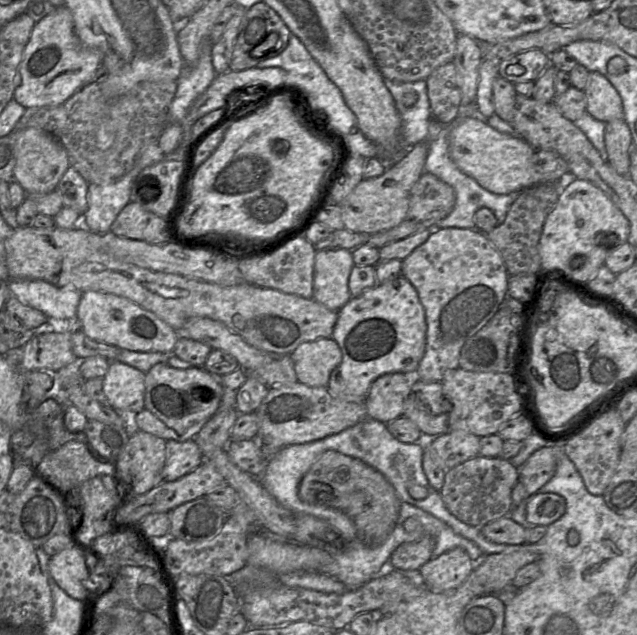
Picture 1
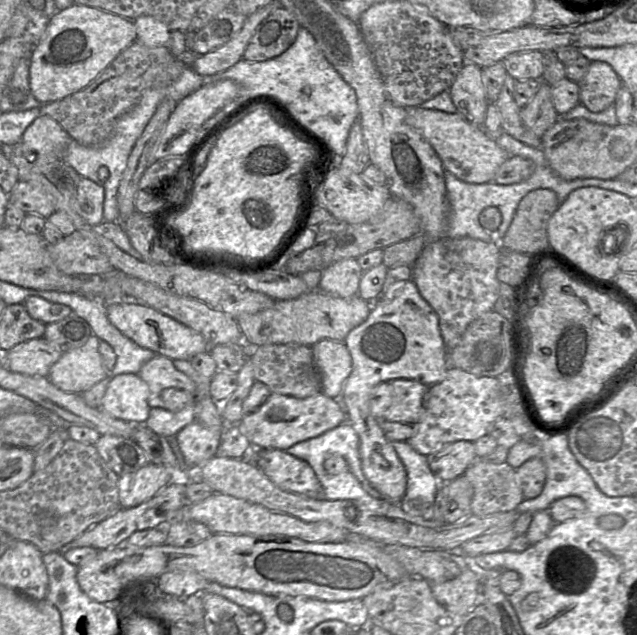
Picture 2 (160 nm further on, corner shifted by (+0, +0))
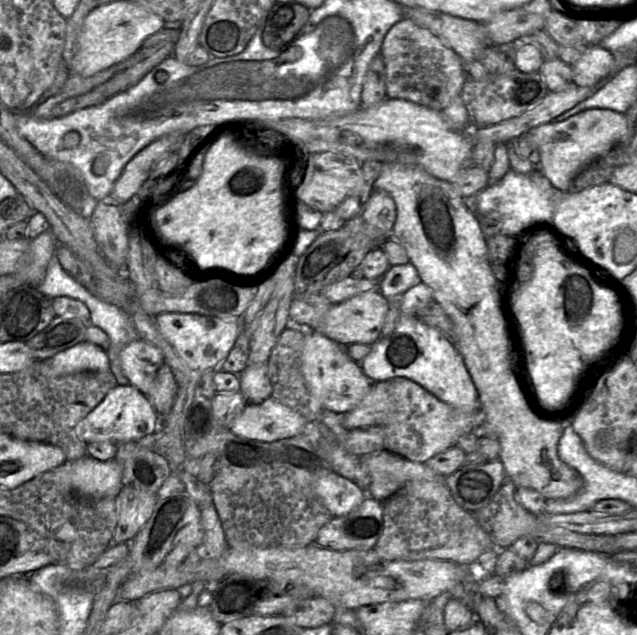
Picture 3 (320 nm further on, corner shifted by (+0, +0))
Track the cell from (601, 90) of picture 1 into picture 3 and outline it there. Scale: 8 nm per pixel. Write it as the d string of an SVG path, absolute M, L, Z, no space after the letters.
M589 44L571 68L574 84L594 86L607 80L616 71L616 59L613 53L599 44Z

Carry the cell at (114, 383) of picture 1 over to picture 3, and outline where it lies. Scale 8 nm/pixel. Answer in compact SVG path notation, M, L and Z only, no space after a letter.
M117 385L104 399L75 427L78 437L86 443L112 441L116 444L136 442L139 439L160 432L162 417L141 391L130 385Z

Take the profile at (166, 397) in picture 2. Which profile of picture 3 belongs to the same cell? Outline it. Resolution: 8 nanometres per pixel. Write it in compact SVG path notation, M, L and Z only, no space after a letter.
M141 338L127 344L120 352L123 373L130 384L144 395L151 390L158 370L164 363L161 349Z

